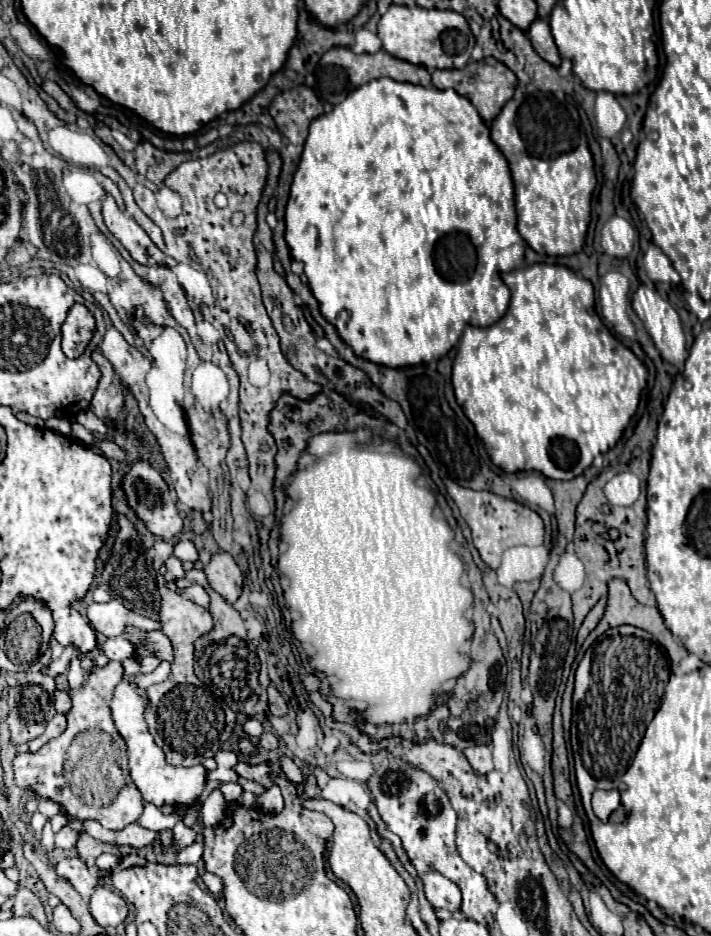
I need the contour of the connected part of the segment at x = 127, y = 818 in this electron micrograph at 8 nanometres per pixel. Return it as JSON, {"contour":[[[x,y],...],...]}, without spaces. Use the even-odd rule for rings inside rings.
{"contour":[[[110,661],[106,667],[94,667],[84,685],[72,693],[66,731],[36,753],[24,753],[14,759],[14,777],[20,789],[32,789],[60,803],[74,819],[96,819],[114,831],[138,821],[144,805],[128,773],[126,743],[110,715],[114,687],[122,681],[122,673],[124,669],[118,661]]]}

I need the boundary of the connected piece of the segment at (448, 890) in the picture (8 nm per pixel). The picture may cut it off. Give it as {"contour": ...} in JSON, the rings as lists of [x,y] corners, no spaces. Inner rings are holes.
{"contour":[[[438,871],[424,873],[420,877],[424,881],[426,899],[434,905],[434,909],[448,909],[450,913],[460,911],[462,897],[460,897],[460,889],[456,883],[452,883],[450,879],[440,875]]]}

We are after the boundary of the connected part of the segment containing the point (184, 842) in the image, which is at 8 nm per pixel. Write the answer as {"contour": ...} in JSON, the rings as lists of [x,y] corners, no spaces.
{"contour":[[[182,821],[176,823],[176,827],[174,827],[174,845],[176,845],[178,849],[192,845],[196,839],[198,839],[198,833],[196,833],[194,829],[186,827]]]}

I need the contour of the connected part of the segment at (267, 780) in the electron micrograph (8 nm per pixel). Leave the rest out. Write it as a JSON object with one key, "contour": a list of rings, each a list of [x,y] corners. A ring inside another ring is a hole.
{"contour":[[[238,761],[234,765],[234,771],[244,777],[244,779],[252,779],[260,785],[264,785],[266,789],[270,789],[272,785],[272,765],[270,763],[260,763],[260,765],[250,765],[244,761]]]}

